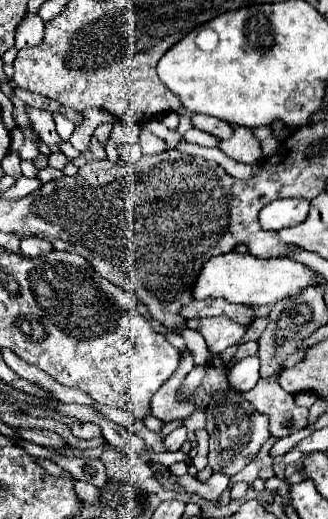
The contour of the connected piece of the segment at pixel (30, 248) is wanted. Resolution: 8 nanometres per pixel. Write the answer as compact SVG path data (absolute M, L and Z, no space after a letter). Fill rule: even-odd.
M26 237L20 241L20 249L24 257L40 257L40 255L48 255L52 251L52 245L50 241L40 237Z

